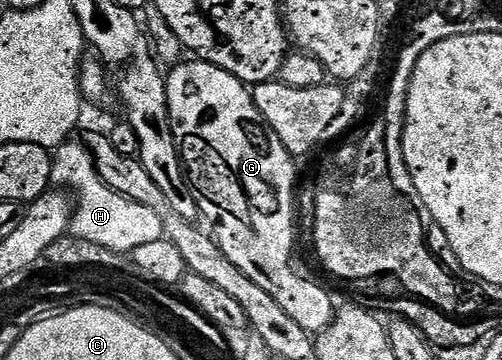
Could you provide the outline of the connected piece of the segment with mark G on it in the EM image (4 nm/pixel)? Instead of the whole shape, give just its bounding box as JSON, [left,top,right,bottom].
[166,61,337,333]

